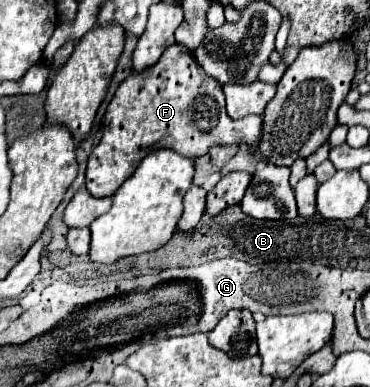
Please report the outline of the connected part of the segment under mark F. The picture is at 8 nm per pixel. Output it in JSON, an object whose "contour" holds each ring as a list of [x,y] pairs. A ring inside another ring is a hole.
{"contour":[[[172,46],[166,48],[160,60],[148,70],[130,74],[110,100],[104,116],[104,136],[88,158],[86,188],[92,196],[112,196],[122,182],[134,174],[138,162],[148,152],[160,148],[170,148],[182,156],[190,156],[192,160],[208,154],[212,146],[248,144],[252,150],[258,148],[262,138],[262,118],[252,114],[232,120],[224,108],[222,86],[210,76],[202,78],[194,90],[178,90],[178,86],[170,86],[170,78],[166,78],[170,54]]]}

